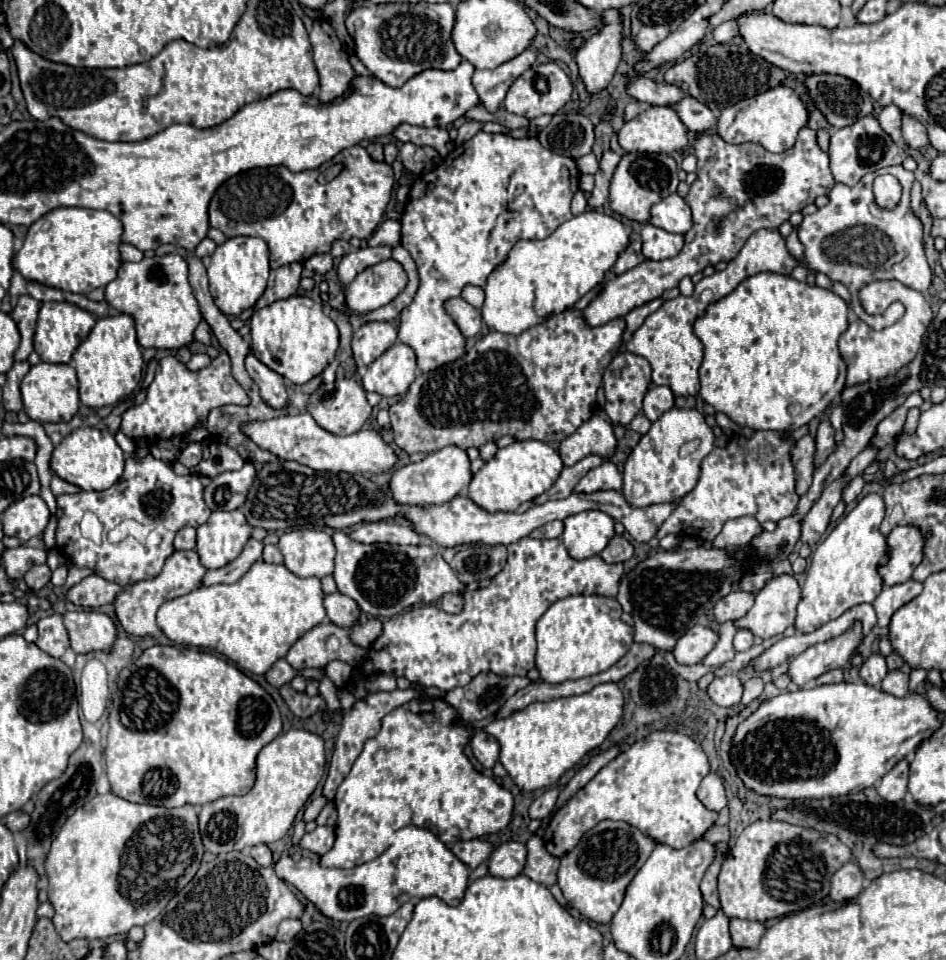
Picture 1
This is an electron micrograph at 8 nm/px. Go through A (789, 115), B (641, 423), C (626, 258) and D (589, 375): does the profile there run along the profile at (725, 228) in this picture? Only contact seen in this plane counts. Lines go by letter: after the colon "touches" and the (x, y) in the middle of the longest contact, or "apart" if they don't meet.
A: touches (758, 143)
B: apart
C: touches (629, 268)
D: touches (599, 324)

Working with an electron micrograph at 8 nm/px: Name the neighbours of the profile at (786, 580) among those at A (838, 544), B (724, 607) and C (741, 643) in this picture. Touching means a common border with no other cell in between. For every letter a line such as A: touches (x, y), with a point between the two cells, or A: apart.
A: touches (796, 607)
B: touches (748, 609)
C: touches (748, 630)

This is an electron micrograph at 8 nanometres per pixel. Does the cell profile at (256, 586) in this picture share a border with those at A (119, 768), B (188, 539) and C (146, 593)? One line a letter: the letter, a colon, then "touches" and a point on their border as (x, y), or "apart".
A: touches (208, 650)
B: apart
C: touches (165, 602)

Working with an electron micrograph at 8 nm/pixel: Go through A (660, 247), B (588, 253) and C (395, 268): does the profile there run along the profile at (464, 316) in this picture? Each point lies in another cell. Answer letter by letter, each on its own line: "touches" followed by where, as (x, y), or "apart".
A: apart
B: touches (481, 316)
C: apart

